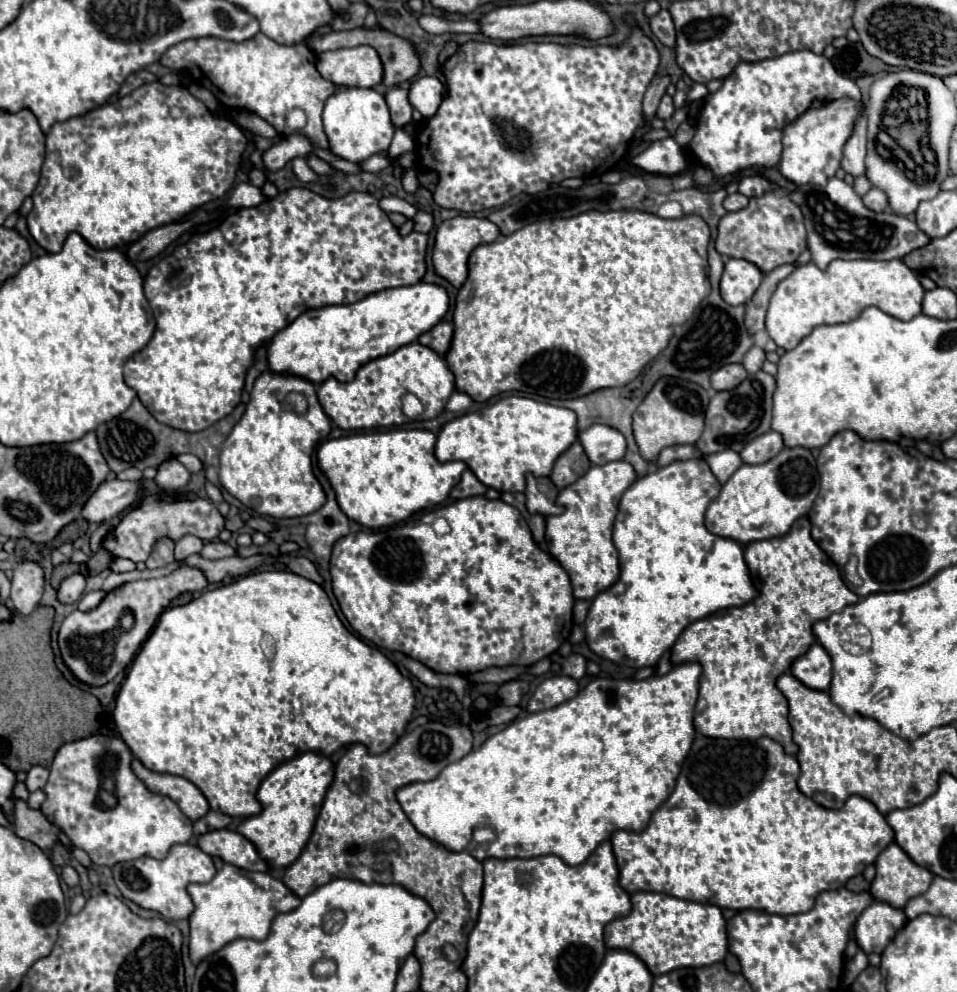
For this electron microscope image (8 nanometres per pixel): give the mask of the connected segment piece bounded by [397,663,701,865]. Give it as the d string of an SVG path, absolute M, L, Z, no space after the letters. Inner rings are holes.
M681 663L675 665L669 673L665 675L655 675L647 679L607 679L607 677L595 677L585 689L581 689L573 699L545 711L531 713L523 719L511 721L503 731L497 735L489 737L479 749L471 751L467 757L463 757L457 763L447 765L437 779L425 781L425 783L411 783L405 785L403 789L397 791L397 801L403 807L405 815L409 821L415 825L419 833L425 837L431 837L433 841L439 841L443 847L451 851L471 851L471 855L479 861L487 857L497 857L497 859L509 859L509 857L539 857L539 855L557 855L561 857L567 865L579 865L583 863L595 847L605 841L611 833L611 829L633 829L633 831L643 831L653 815L653 811L673 793L677 775L681 771L681 765L691 749L691 743L695 739L695 727L693 727L693 709L697 703L697 691L699 691L699 675L701 675L701 665L699 663ZM485 825L493 827L491 839L489 841L473 841L475 839L475 827Z

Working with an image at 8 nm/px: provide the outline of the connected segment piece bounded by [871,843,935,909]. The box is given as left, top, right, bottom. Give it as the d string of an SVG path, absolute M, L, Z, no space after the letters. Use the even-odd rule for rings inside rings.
M891 843L875 861L877 875L871 883L871 895L877 901L903 907L911 897L925 893L933 881L933 873L917 865L897 843Z

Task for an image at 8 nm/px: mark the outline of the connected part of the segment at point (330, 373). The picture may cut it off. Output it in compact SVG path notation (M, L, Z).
M423 281L407 287L383 289L351 305L309 309L275 335L267 349L269 367L275 373L299 375L315 385L323 383L327 377L353 381L361 365L413 343L421 333L435 327L447 311L449 295L445 287Z

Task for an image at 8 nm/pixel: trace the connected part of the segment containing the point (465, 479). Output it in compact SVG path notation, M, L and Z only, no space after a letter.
M467 469L459 481L459 489L463 493L463 497L473 497L473 495L485 495L487 487L475 477L475 473L471 469Z

